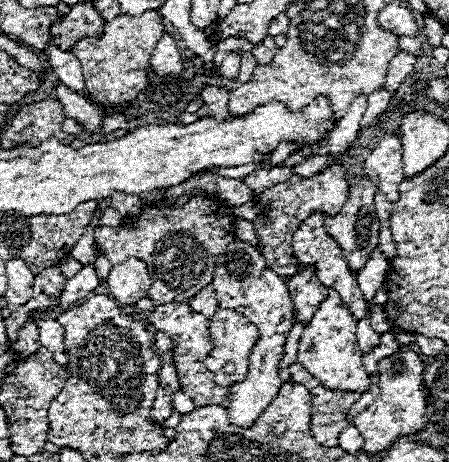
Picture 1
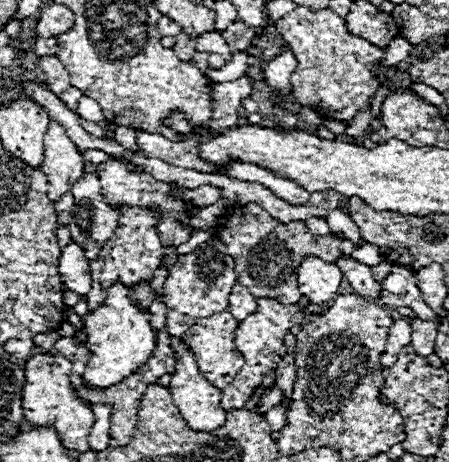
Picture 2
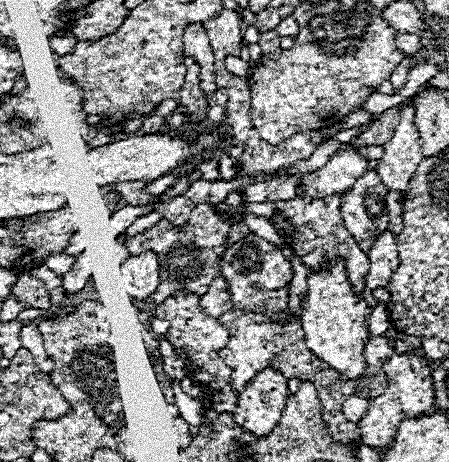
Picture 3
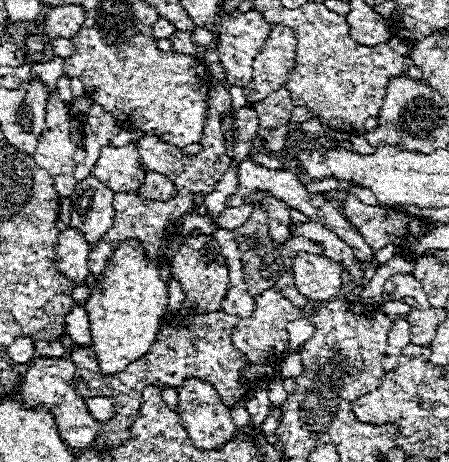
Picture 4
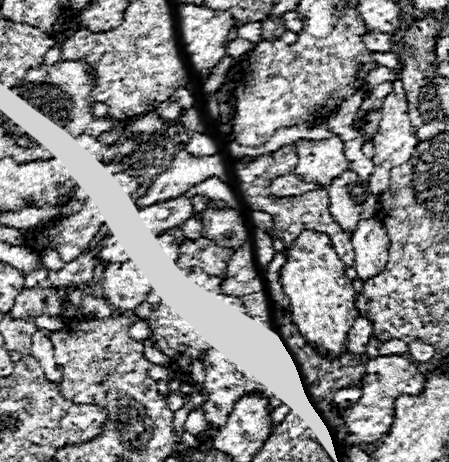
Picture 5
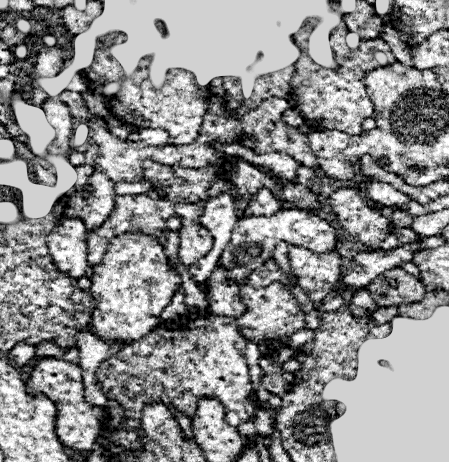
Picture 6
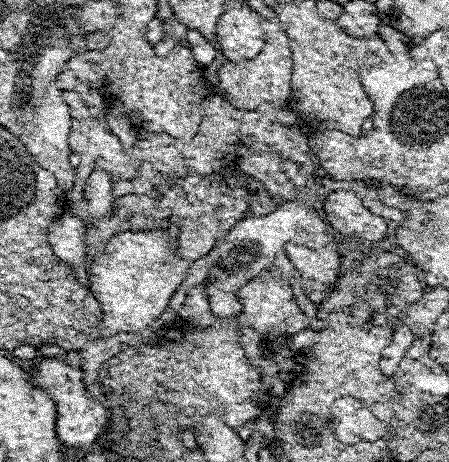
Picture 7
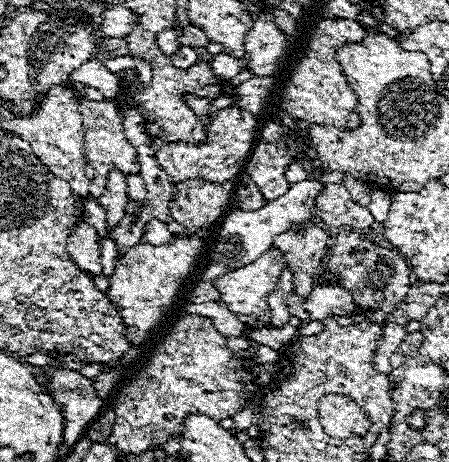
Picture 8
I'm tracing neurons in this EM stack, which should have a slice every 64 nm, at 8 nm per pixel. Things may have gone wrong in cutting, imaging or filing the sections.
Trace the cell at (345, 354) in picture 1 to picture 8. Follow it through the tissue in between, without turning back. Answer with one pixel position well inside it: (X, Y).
(158, 291)

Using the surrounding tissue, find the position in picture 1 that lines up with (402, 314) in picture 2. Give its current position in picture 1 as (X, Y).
(46, 314)

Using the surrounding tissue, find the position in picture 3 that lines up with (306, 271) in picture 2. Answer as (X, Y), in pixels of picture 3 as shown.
(149, 269)

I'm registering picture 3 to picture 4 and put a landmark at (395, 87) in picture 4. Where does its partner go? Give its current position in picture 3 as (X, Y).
(67, 83)

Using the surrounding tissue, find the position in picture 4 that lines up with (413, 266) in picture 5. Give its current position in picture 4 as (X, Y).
(23, 264)

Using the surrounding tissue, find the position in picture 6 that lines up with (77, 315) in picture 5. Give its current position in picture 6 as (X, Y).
(364, 303)

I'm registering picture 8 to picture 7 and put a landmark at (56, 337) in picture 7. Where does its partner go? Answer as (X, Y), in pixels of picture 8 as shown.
(71, 346)

